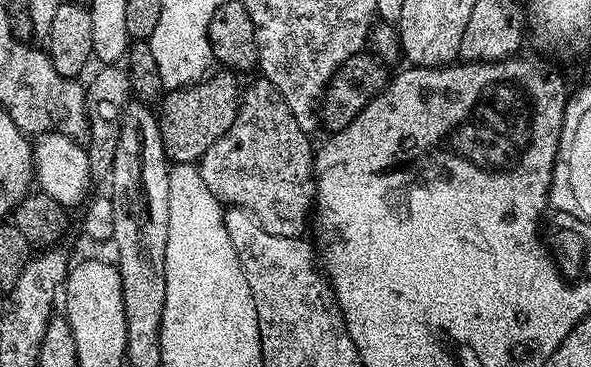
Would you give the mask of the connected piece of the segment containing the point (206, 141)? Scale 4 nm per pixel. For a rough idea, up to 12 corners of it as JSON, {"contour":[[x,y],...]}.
{"contour":[[238,74],[170,89],[167,157],[191,165],[235,123]]}

